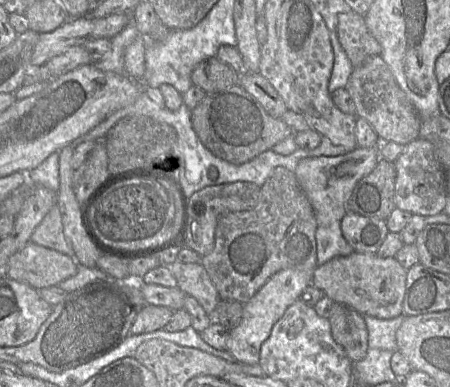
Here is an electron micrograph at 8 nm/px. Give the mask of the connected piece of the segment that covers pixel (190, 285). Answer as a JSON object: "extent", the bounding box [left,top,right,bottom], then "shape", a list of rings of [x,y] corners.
{"extent":[170,260,221,318],"shape":[[[176,260],[170,269],[177,280],[177,287],[187,296],[195,298],[212,318],[221,298],[200,261],[181,263]]]}

